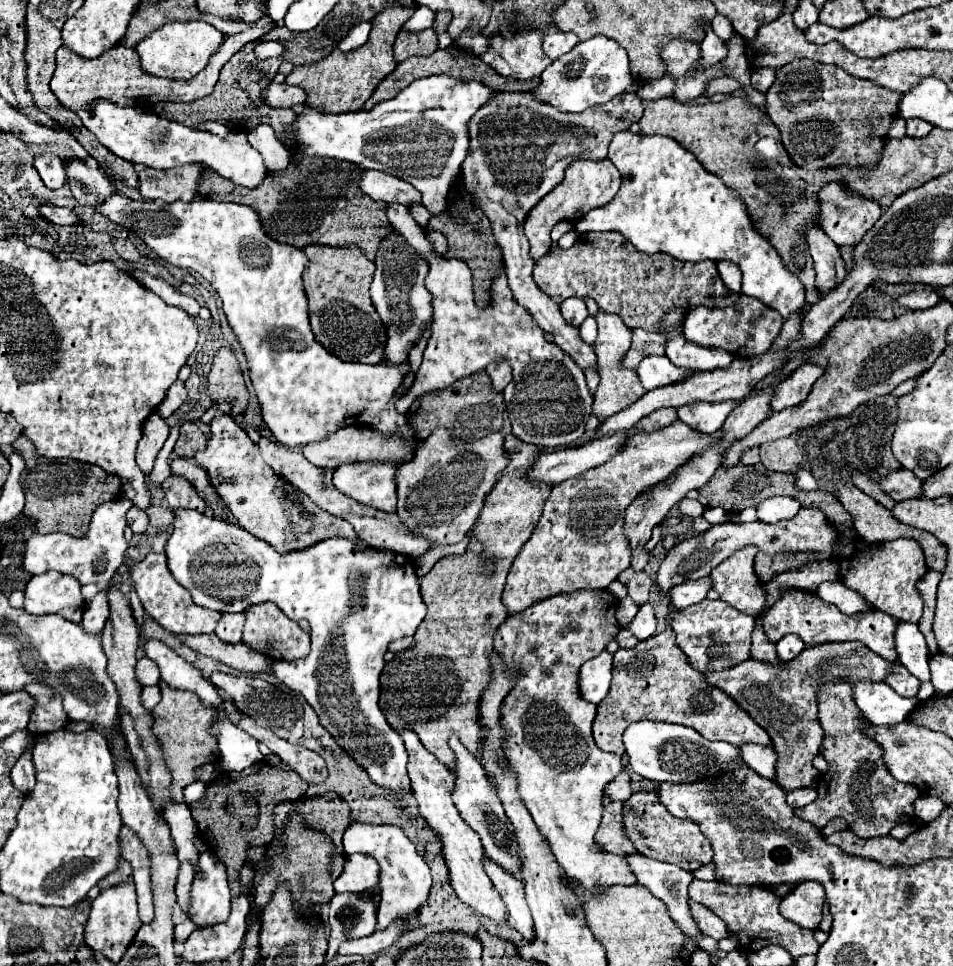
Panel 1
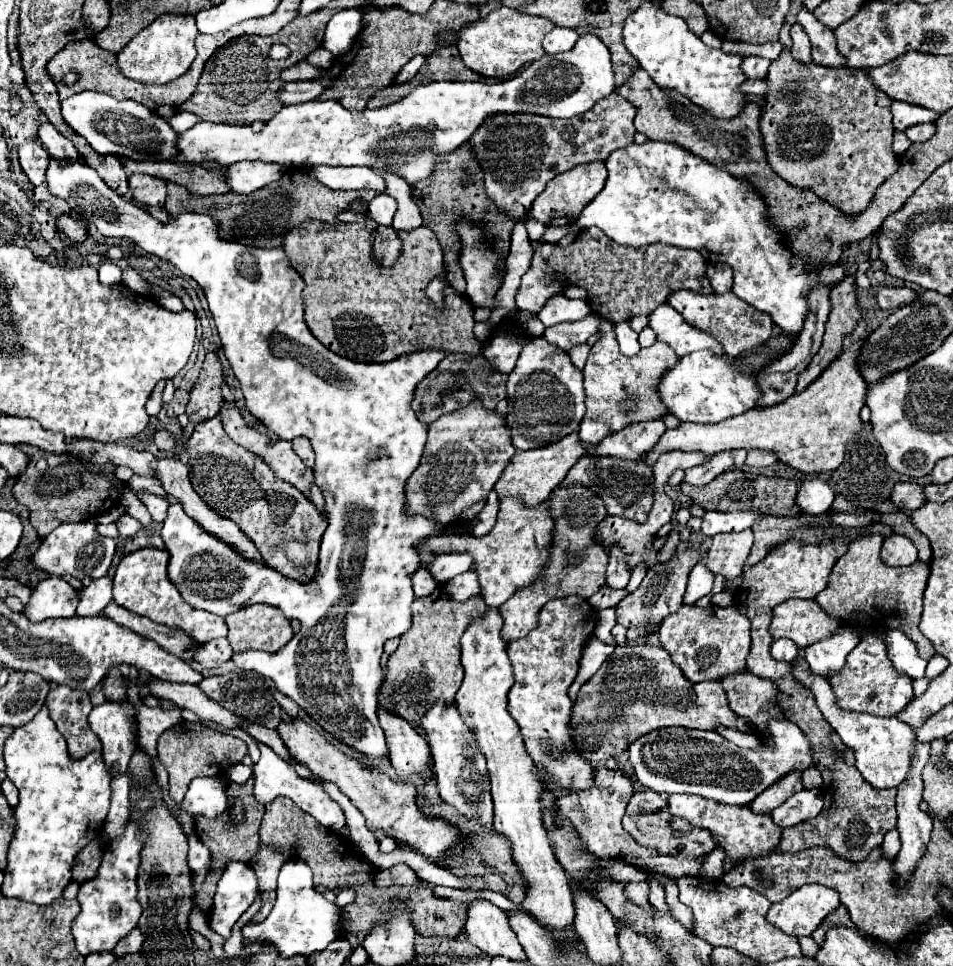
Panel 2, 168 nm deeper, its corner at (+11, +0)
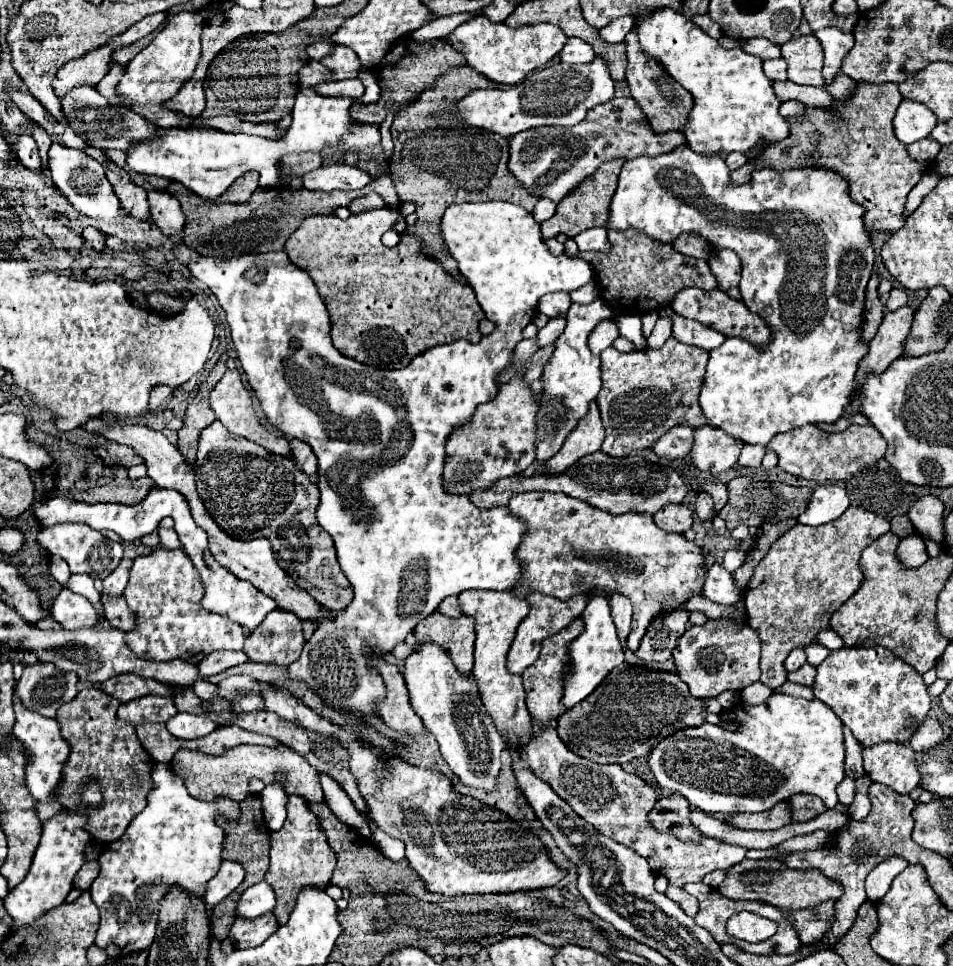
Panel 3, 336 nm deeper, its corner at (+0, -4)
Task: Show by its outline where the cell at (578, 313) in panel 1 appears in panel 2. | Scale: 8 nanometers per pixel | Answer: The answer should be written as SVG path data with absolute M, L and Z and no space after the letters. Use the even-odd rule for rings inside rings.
M551 296L543 310L539 312L539 320L545 326L555 326L561 322L575 322L589 316L589 304L585 300L571 300L567 296Z

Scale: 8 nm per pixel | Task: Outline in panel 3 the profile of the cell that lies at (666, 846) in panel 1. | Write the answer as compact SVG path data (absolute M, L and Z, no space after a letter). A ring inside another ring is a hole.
M670 794L656 802L654 810L650 812L652 826L660 832L672 832L680 840L696 840L698 828L692 826L690 818L690 804L682 794Z

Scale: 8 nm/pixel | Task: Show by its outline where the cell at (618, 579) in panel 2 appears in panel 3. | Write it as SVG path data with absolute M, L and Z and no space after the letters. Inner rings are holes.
M614 594L614 596L610 596L610 606L612 606L612 618L616 624L618 638L620 638L622 646L626 646L626 638L630 634L630 620L632 620L630 600L622 594Z

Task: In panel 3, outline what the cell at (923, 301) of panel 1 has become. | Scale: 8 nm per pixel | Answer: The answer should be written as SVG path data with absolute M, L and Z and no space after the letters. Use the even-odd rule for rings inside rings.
M894 288L894 290L890 292L890 298L888 298L888 302L886 302L886 308L888 308L888 310L898 310L900 306L906 306L906 302L908 302L906 292L904 292L902 288Z

